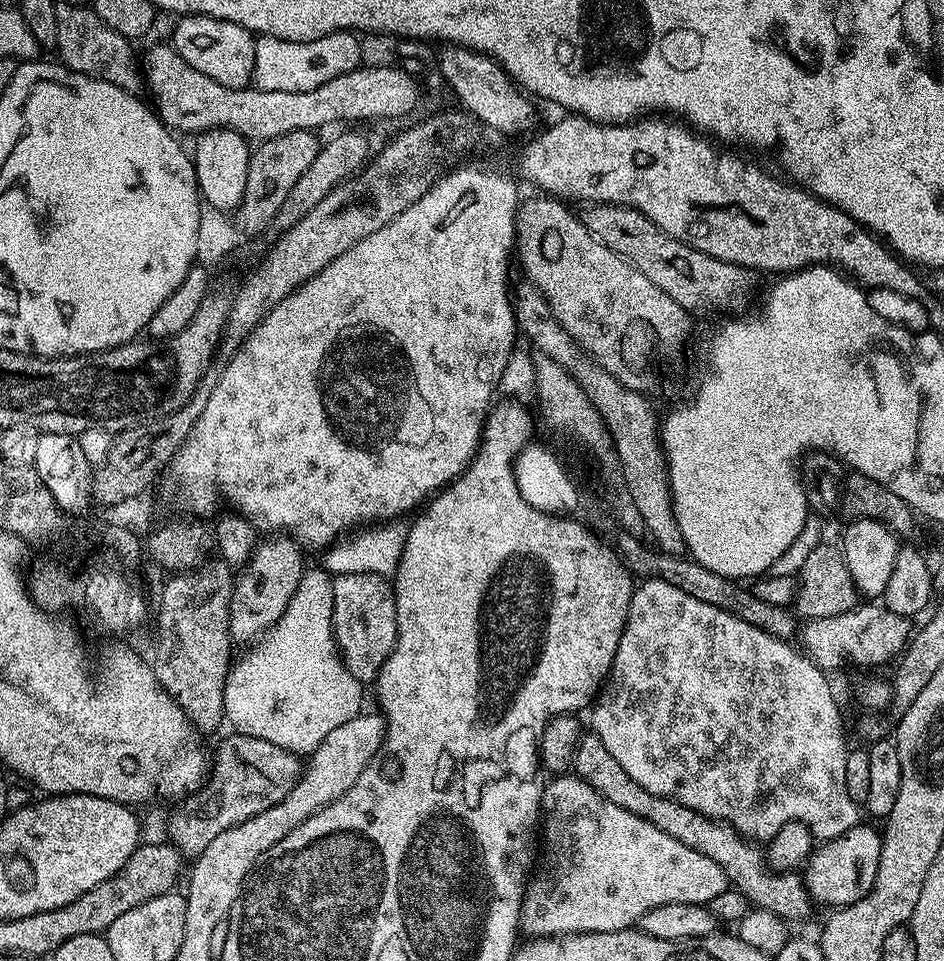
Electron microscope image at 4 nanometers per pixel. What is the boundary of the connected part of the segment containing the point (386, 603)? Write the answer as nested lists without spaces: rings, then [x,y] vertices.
[[[342,573],[332,582],[334,590],[334,614],[332,615],[332,637],[340,649],[340,659],[344,668],[354,674],[361,682],[375,681],[384,660],[392,653],[396,645],[396,596],[392,593],[392,584],[378,573]]]

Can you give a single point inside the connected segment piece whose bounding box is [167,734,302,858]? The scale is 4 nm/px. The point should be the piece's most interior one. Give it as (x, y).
(247, 775)

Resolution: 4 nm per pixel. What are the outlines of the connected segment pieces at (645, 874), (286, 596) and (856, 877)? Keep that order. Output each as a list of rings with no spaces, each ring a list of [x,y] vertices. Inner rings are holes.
[[[560,774],[549,784],[542,788],[542,840],[544,836],[544,857],[539,857],[538,867],[531,873],[530,883],[525,887],[524,900],[520,903],[520,926],[523,935],[528,938],[542,936],[565,936],[566,934],[578,934],[579,932],[623,932],[631,929],[654,906],[662,906],[670,902],[686,902],[687,904],[708,905],[711,900],[718,898],[724,889],[729,887],[727,878],[722,874],[722,866],[718,862],[710,862],[706,854],[698,854],[698,850],[692,850],[690,846],[684,846],[678,842],[678,838],[670,838],[658,826],[630,814],[630,810],[622,810],[622,806],[614,806],[614,802],[605,800],[600,792],[595,792],[586,781],[581,780],[575,774]]]
[[[283,534],[261,539],[252,549],[252,555],[235,577],[228,606],[228,635],[237,645],[251,645],[282,618],[282,610],[286,610],[306,570],[303,555],[300,545]]]
[[[861,822],[838,838],[823,841],[808,857],[802,875],[808,895],[817,905],[832,904],[833,909],[842,908],[846,904],[858,902],[874,886],[882,836],[877,829],[875,832],[874,829],[867,828],[866,824]]]

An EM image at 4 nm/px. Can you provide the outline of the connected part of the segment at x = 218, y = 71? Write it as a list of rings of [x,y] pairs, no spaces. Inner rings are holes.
[[[180,16],[177,21],[170,43],[194,70],[231,88],[247,88],[253,83],[257,42],[254,33],[234,22],[215,20],[213,16]]]

